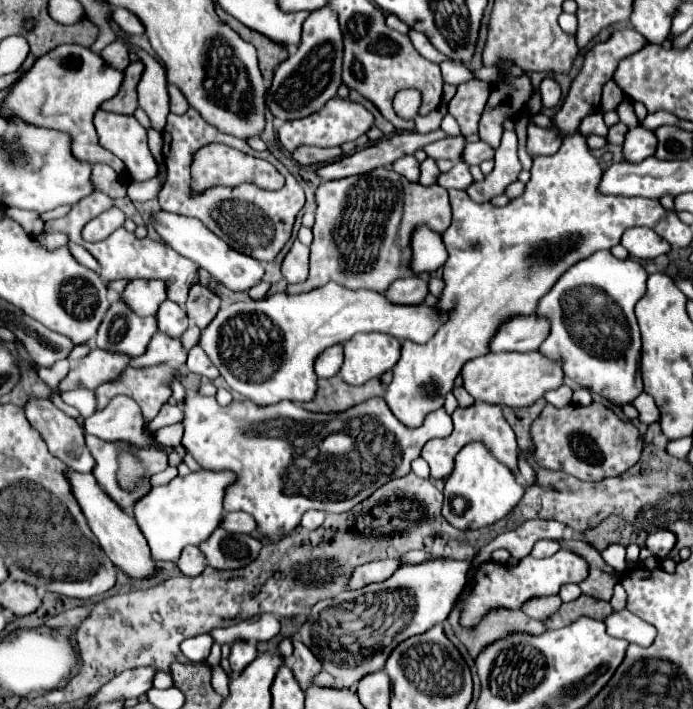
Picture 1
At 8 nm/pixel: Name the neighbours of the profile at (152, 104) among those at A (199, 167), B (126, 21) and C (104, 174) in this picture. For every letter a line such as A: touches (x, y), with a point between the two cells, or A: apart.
A: apart
B: touches (118, 24)
C: apart

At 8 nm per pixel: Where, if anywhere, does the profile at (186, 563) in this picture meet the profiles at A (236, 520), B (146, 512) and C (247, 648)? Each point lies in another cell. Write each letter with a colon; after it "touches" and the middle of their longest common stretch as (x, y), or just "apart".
A: apart
B: touches (183, 548)
C: apart

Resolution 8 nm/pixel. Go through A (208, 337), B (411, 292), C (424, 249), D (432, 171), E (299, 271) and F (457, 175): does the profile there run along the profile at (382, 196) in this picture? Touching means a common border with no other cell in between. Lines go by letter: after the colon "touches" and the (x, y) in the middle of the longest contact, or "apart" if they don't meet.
A: touches (334, 282)
B: touches (397, 279)
C: touches (411, 241)
D: touches (426, 185)
E: touches (308, 270)
F: touches (442, 185)

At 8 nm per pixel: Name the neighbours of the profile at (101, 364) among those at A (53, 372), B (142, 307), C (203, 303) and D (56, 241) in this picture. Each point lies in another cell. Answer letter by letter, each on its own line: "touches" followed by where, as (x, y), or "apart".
A: touches (64, 377)
B: apart
C: apart
D: apart

